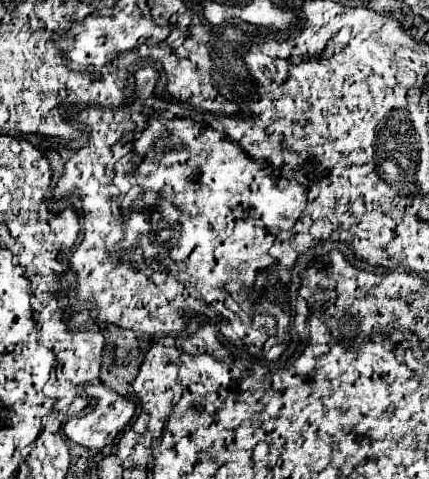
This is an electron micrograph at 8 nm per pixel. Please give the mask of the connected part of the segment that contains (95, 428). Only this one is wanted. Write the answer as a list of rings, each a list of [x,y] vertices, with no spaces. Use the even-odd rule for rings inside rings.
[[[88,385],[88,395],[98,397],[98,405],[90,415],[72,419],[64,425],[64,435],[86,449],[98,449],[114,441],[134,415],[134,403],[120,397],[104,385]]]

